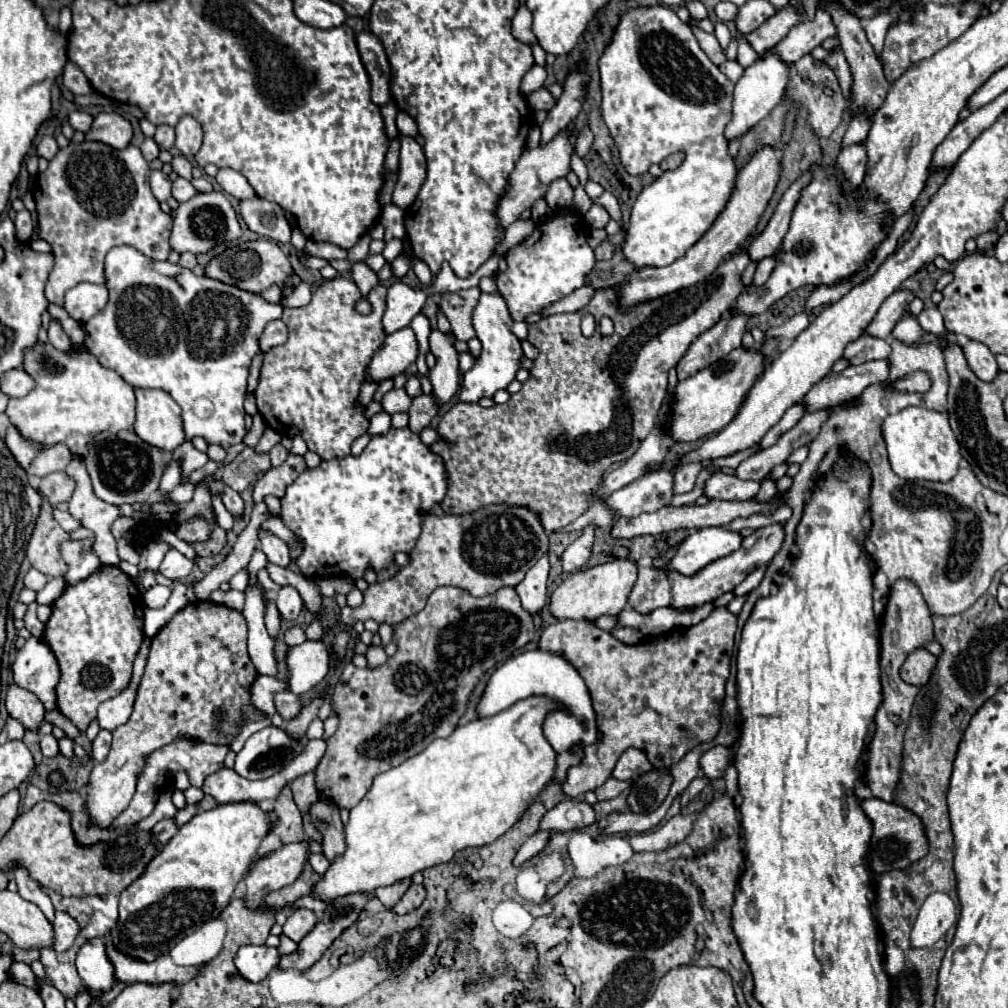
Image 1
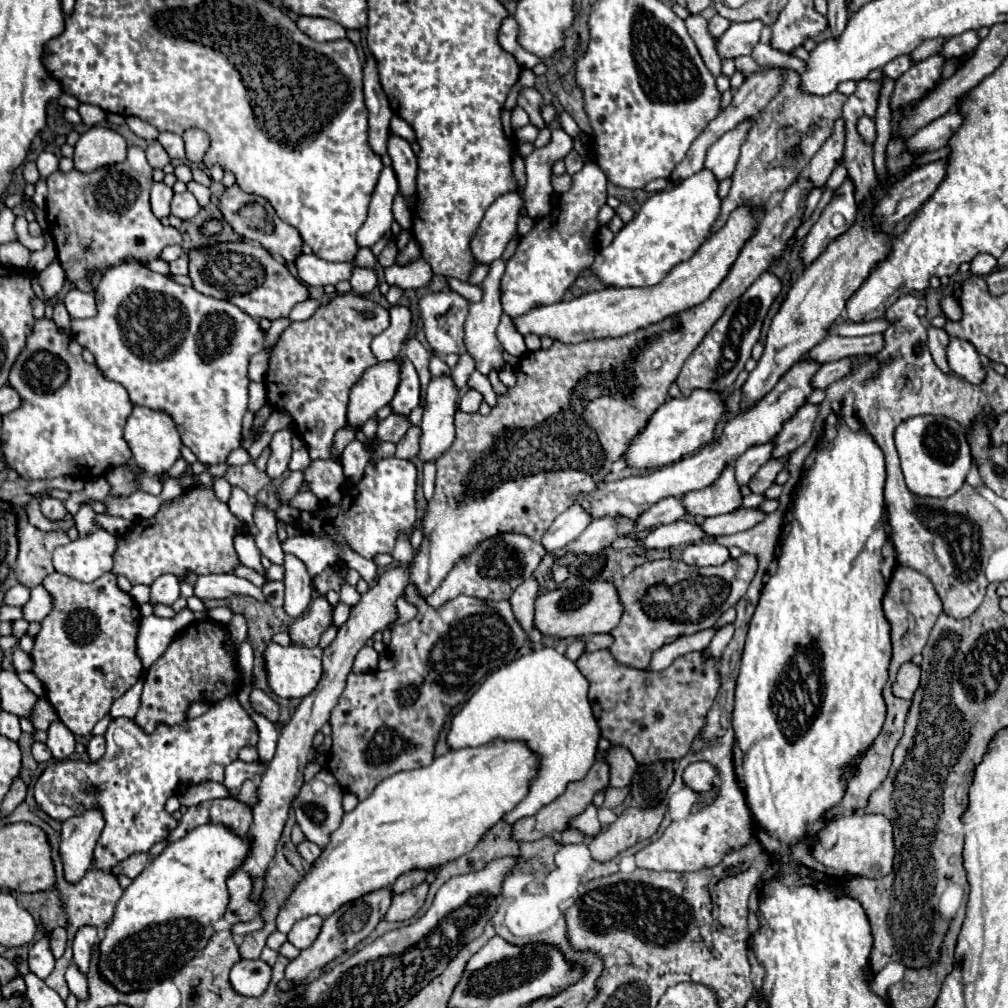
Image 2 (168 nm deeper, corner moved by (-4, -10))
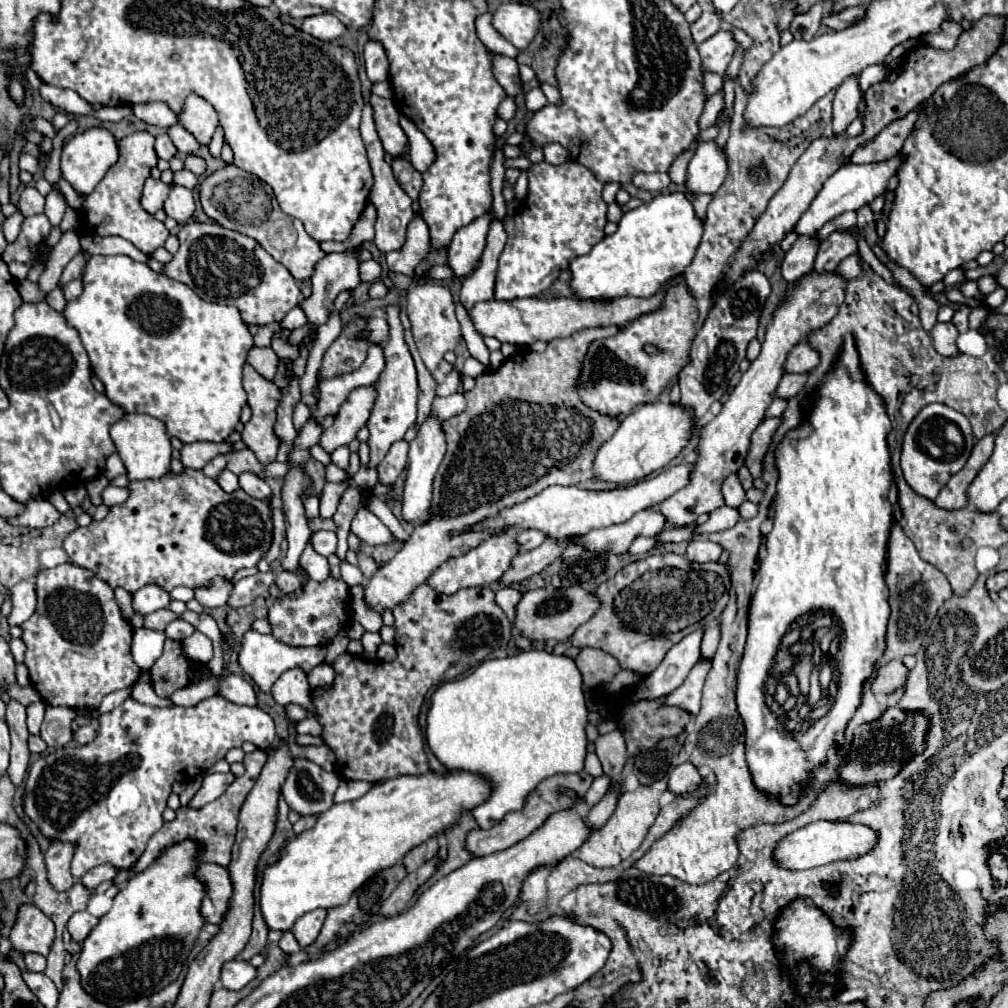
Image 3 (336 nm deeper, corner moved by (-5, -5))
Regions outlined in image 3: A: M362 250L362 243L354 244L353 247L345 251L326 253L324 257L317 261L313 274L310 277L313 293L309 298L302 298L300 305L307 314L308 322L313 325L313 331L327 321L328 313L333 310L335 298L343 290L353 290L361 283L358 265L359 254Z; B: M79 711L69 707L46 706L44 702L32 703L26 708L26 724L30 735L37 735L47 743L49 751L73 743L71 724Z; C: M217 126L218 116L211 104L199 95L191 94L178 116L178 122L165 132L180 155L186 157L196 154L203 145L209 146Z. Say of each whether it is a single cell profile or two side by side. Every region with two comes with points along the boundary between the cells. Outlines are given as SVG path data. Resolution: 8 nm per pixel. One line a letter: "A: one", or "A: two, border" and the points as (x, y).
A: one
B: two, border (46, 706), (39, 728), (40, 735)
C: two, border (178, 121), (190, 134), (201, 146)

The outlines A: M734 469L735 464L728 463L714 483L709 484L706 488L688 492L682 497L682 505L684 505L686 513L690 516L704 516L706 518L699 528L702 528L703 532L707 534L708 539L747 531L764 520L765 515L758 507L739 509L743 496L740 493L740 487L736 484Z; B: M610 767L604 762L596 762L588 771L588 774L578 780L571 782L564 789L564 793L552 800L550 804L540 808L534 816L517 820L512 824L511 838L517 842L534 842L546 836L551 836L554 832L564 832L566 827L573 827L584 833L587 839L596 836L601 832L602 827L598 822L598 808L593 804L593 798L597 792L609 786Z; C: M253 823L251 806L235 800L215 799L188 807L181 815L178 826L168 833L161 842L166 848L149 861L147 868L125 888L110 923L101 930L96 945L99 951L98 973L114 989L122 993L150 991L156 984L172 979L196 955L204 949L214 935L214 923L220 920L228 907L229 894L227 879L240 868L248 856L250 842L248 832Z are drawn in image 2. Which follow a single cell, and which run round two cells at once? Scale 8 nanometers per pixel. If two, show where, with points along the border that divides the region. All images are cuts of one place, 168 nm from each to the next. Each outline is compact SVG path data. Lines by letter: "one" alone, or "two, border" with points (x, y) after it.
A: two, border (738, 509), (721, 513), (705, 517)
B: two, border (592, 804), (590, 803), (578, 814), (568, 824), (569, 826)
C: two, border (247, 837), (237, 835), (222, 823), (204, 823), (194, 827), (182, 837), (167, 843)

